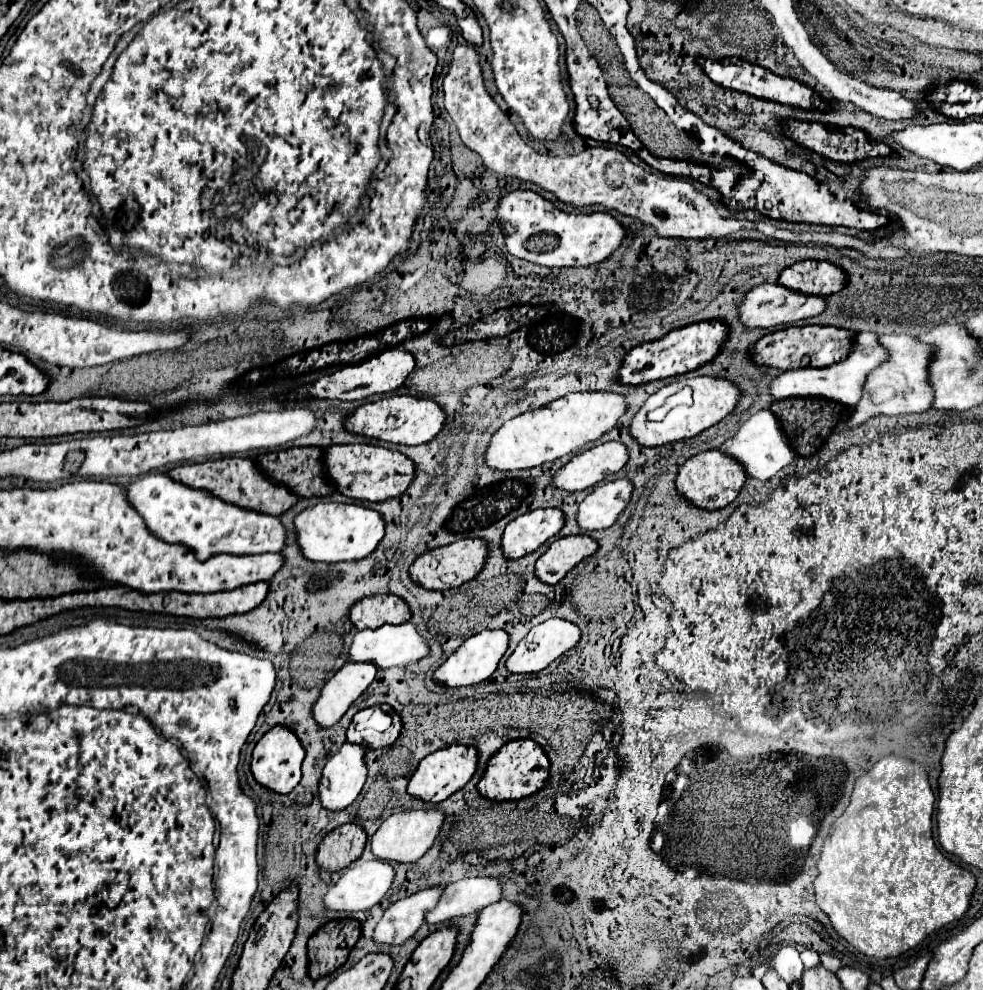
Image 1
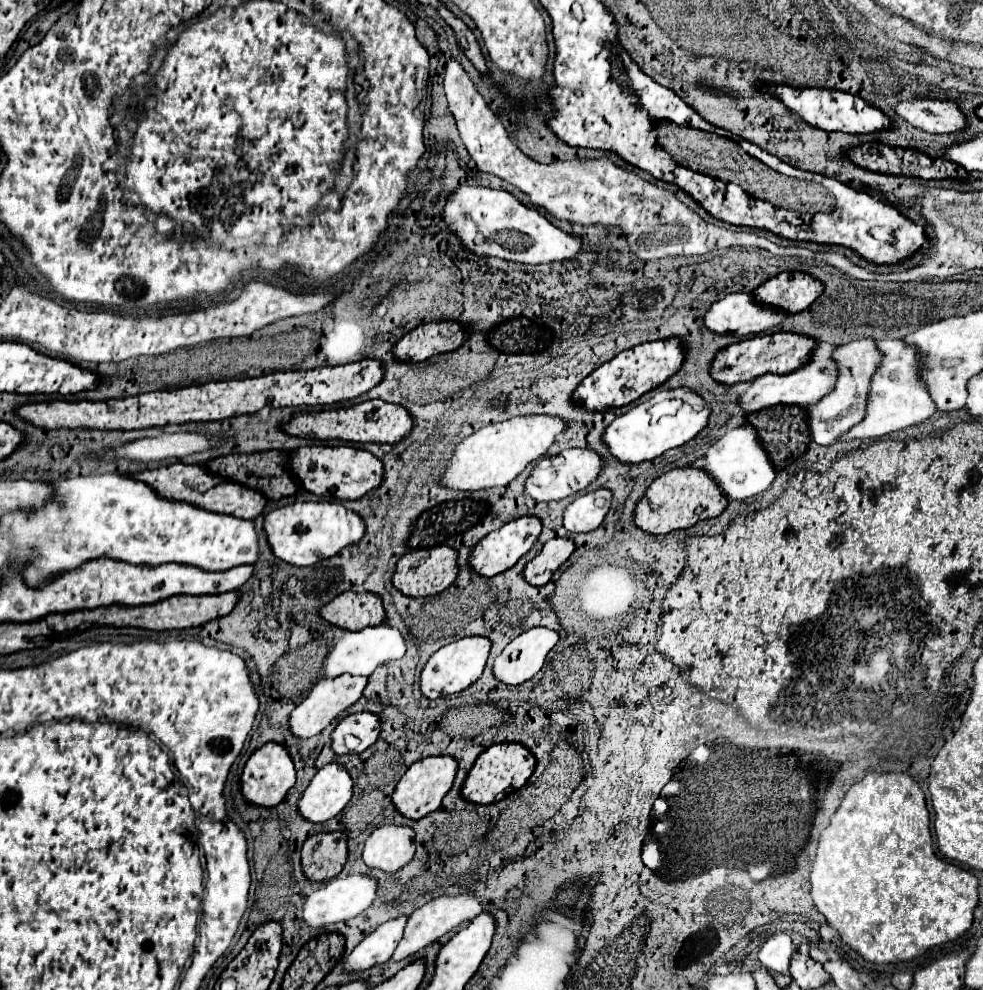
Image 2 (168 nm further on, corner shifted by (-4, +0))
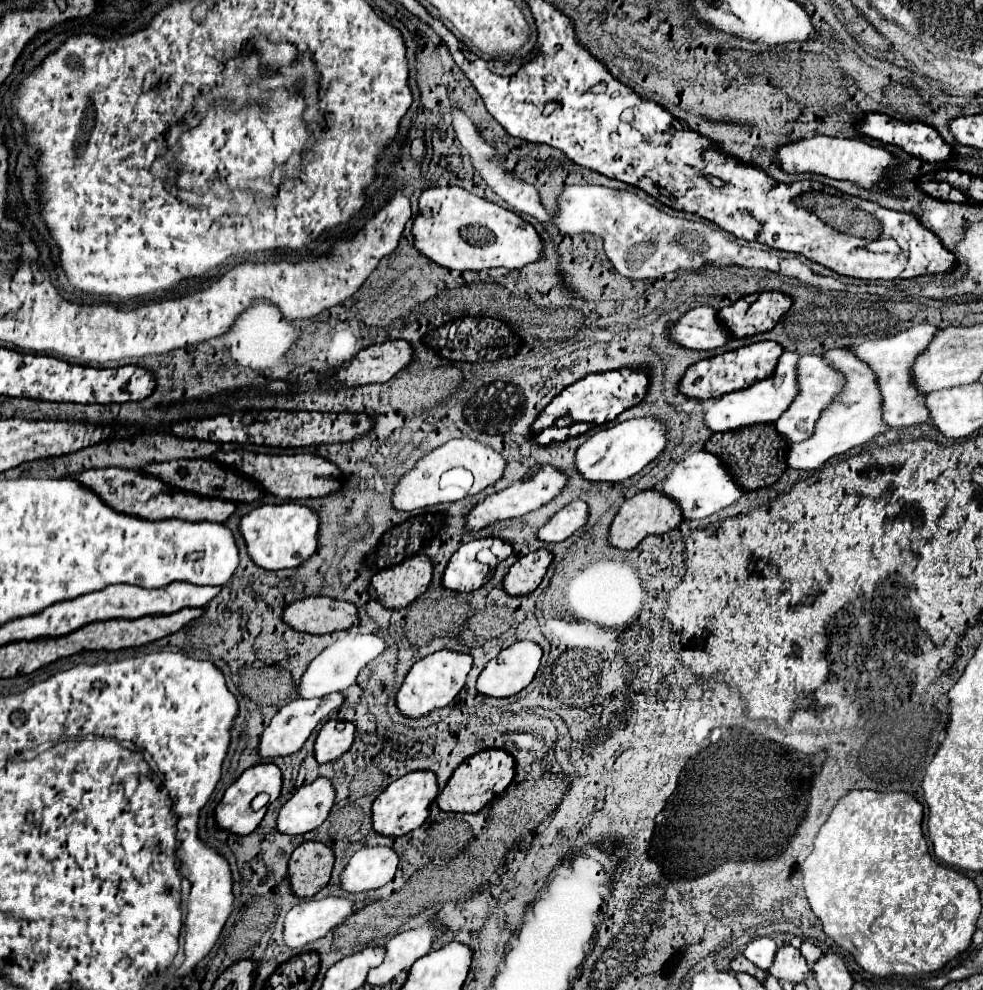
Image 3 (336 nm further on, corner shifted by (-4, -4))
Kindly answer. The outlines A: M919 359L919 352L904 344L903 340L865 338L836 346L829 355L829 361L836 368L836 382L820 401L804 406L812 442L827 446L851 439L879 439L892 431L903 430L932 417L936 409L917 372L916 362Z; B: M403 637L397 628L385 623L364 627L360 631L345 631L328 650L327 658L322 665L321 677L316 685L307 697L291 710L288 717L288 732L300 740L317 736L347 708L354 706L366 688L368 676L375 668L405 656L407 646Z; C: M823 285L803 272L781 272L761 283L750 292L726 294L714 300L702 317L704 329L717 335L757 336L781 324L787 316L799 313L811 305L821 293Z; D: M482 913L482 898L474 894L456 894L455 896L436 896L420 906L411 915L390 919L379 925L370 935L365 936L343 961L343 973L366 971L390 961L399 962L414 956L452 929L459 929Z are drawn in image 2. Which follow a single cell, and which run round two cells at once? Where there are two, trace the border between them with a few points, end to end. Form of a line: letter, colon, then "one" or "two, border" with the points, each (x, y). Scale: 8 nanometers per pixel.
A: two, border (875, 340), (874, 346), (879, 361), (867, 384), (863, 417), (846, 429), (836, 441)
B: two, border (321, 677), (329, 679), (343, 673), (367, 677)
C: two, border (750, 292), (751, 299), (755, 303), (770, 307), (776, 311), (783, 311), (788, 315)
D: two, border (408, 916), (403, 926), (402, 937), (391, 953), (391, 960)

